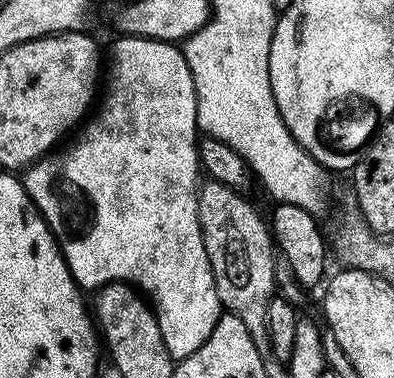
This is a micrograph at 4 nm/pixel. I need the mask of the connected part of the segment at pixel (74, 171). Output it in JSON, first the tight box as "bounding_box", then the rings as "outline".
{"bounding_box":[24,38,224,361],"outline":[[[118,38],[122,39],[115,41],[114,52],[110,55],[110,76],[107,79],[105,76],[104,79],[106,96],[102,99],[102,108],[99,109],[98,115],[91,114],[85,120],[84,126],[77,132],[79,135],[75,143],[67,142],[61,149],[42,156],[37,163],[32,163],[25,168],[24,186],[26,192],[30,194],[30,200],[34,202],[35,207],[42,214],[42,218],[49,225],[54,238],[57,239],[59,247],[62,248],[62,255],[66,258],[68,269],[79,288],[97,289],[103,287],[105,283],[133,285],[152,304],[168,353],[171,354],[173,360],[181,361],[192,353],[196,353],[196,349],[200,349],[204,345],[204,341],[208,341],[212,329],[218,324],[219,315],[224,311],[221,301],[218,300],[214,274],[210,268],[208,253],[204,249],[202,230],[198,220],[198,189],[200,186],[200,178],[198,179],[200,164],[198,162],[198,143],[196,142],[200,135],[198,98],[189,65],[186,64],[183,52],[175,44],[161,43],[158,39]]]}

